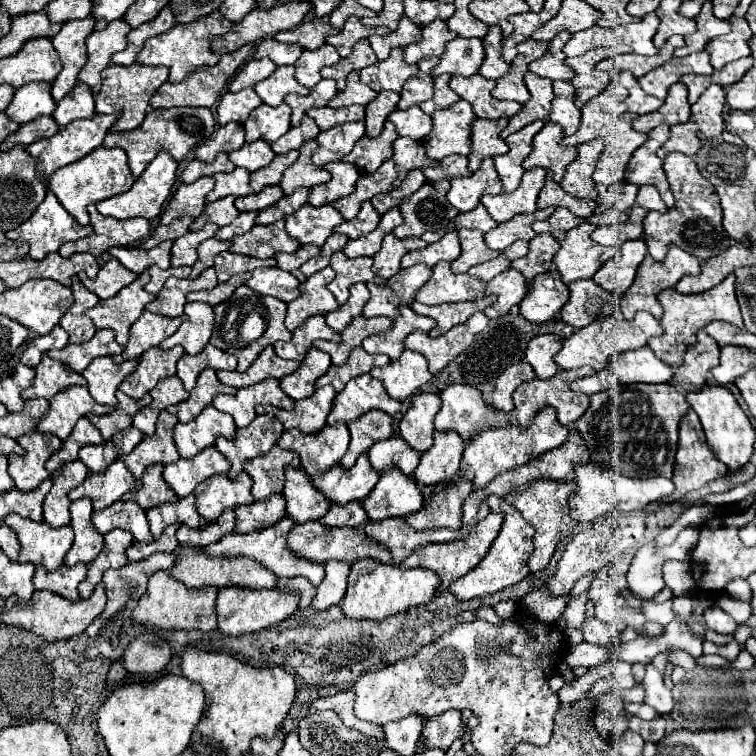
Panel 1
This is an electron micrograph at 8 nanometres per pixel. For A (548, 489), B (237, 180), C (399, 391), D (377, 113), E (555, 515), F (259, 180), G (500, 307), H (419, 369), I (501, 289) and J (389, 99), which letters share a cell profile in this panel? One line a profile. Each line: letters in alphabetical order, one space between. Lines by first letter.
A E
B
C H
D J
F
G I

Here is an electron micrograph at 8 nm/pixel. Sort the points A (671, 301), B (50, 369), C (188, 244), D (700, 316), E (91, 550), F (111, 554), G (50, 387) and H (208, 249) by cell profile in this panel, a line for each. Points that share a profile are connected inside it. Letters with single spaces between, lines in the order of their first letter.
A D
B G
C
E
F
H

